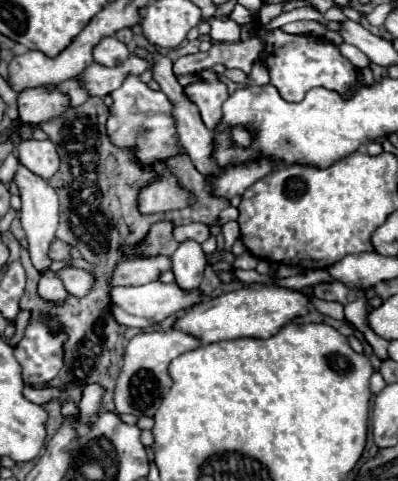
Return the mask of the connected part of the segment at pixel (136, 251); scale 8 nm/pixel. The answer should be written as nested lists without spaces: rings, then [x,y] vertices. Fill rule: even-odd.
[[[163,220],[155,222],[145,238],[135,246],[121,246],[119,250],[125,256],[171,256],[175,252],[175,238],[173,238],[173,222]]]

